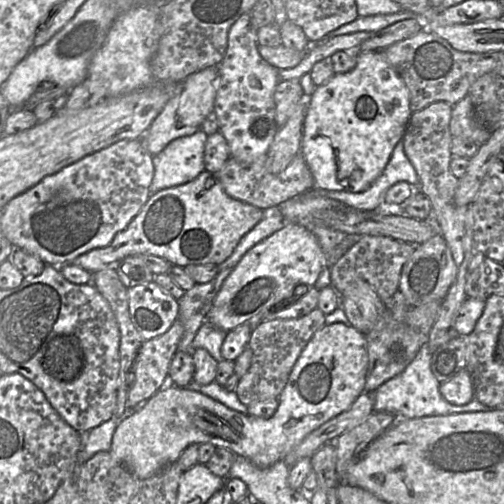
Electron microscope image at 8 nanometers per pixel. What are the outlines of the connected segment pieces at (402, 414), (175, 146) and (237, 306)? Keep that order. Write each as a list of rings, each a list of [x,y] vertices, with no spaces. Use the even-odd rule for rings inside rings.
[[[424,343],[413,361],[403,372],[387,380],[375,390],[373,411],[391,413],[395,416],[395,419],[410,419],[497,409],[487,407],[474,398],[465,405],[453,405],[447,402],[439,391],[440,383],[431,372],[430,363],[431,352],[429,345]]]
[[[198,130],[196,133],[171,141],[159,154],[153,156],[154,175],[150,194],[159,190],[185,184],[195,179],[205,170],[204,148],[208,135]]]
[[[291,222],[283,228],[268,236],[250,250],[248,250],[237,265],[224,280],[216,294],[206,320],[221,330],[228,332],[247,322],[260,312],[278,306],[286,299],[292,297],[297,285],[304,284],[314,287],[323,267],[326,265],[326,255],[323,252],[315,234],[305,226]]]

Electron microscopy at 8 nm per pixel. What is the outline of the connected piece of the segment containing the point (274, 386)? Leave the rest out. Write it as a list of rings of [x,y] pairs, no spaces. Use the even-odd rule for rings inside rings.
[[[316,307],[300,318],[271,319],[256,326],[247,344],[252,350],[251,365],[235,388],[240,402],[249,406],[272,398],[278,399],[301,352],[315,332],[325,324],[325,314]]]

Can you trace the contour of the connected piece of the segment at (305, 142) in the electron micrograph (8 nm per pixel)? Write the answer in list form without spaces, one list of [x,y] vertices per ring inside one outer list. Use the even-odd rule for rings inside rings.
[[[356,51],[356,65],[354,69],[347,73],[334,74],[326,83],[316,86],[306,108],[303,119],[301,155],[304,157],[314,177],[314,188],[346,192],[362,192],[369,188],[385,169],[396,144],[402,140],[411,114],[409,91],[398,73],[386,61],[384,55],[380,51]]]

